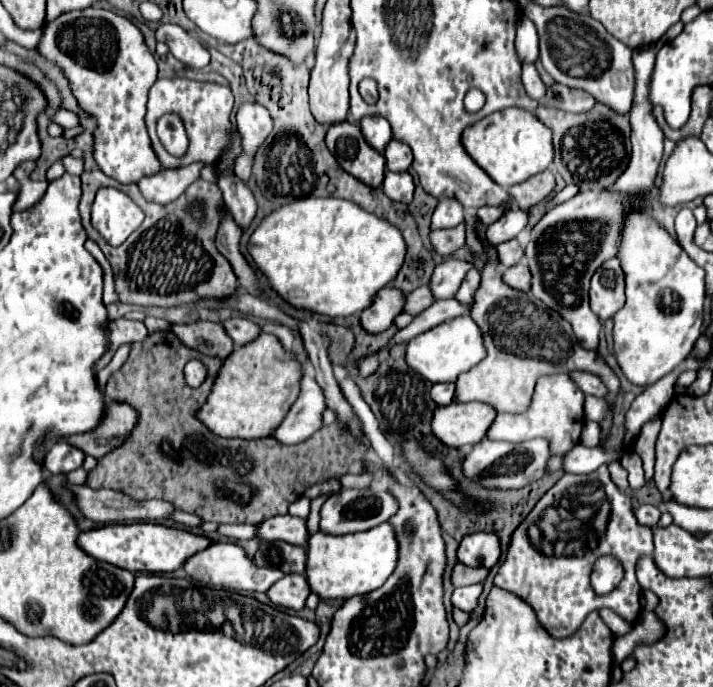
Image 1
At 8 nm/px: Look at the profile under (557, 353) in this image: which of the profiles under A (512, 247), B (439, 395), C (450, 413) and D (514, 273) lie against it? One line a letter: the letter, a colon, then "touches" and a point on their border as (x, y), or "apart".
A: touches (497, 258)
B: touches (454, 391)
C: touches (478, 401)
D: touches (510, 285)

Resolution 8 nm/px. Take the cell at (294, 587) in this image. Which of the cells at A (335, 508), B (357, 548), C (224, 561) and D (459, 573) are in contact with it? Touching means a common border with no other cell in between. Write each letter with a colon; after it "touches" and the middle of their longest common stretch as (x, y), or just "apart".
A: apart
B: touches (307, 583)
C: touches (274, 583)
D: apart

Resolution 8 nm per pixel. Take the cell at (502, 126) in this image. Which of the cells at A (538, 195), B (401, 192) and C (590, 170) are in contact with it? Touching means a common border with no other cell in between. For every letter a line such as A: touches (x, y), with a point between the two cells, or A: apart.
A: touches (527, 178)
B: apart
C: touches (550, 132)

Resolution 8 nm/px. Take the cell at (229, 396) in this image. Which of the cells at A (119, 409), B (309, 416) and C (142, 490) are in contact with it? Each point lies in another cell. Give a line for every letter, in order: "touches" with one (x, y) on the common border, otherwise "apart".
A: apart
B: touches (292, 403)
C: touches (210, 429)

